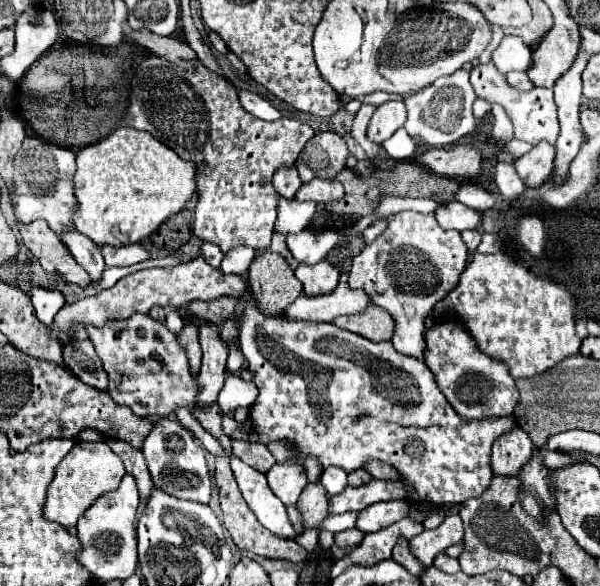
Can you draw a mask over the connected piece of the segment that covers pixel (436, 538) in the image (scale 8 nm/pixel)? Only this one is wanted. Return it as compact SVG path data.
M450 514L434 530L424 530L416 538L412 538L410 550L416 558L420 558L420 562L430 566L432 560L436 558L436 554L440 554L446 548L462 542L462 536L464 536L464 528L462 528L462 520L460 520L459 514Z

